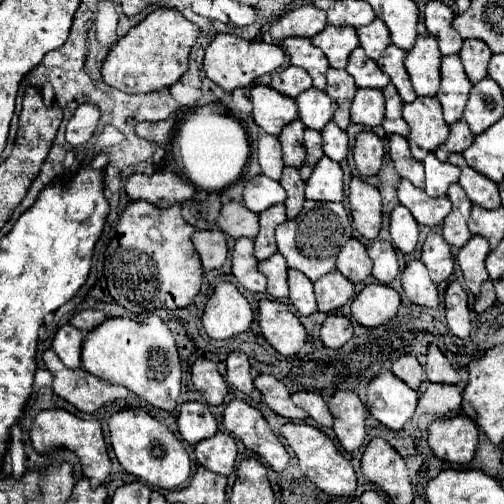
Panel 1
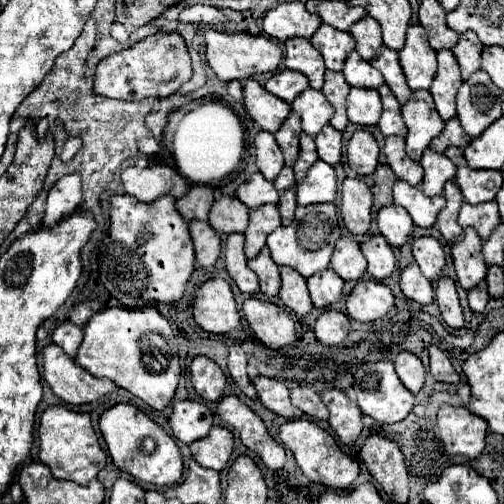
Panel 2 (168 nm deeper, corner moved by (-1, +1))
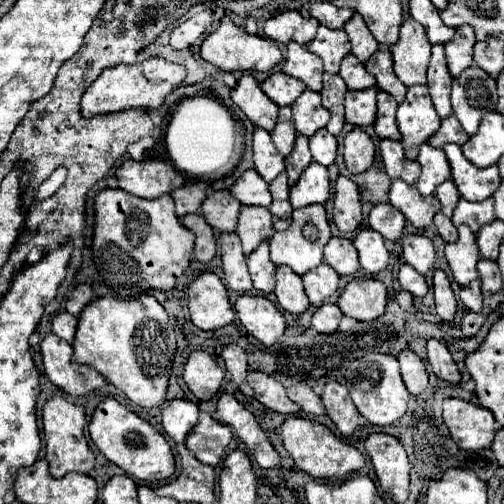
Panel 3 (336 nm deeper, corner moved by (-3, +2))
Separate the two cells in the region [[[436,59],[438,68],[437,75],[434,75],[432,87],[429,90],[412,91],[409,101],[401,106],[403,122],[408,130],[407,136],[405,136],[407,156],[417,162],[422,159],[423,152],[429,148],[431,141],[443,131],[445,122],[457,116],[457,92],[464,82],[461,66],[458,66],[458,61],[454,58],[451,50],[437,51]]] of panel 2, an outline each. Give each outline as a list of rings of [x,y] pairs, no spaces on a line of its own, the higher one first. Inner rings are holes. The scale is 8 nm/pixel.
[[[451,50],[437,51],[436,59],[437,75],[434,75],[432,87],[428,91],[433,97],[441,119],[447,122],[457,116],[456,97],[464,80],[461,75],[461,66],[458,66],[458,61]]]
[[[424,89],[411,92],[409,101],[401,106],[401,113],[408,130],[407,156],[418,162],[431,141],[443,131],[445,122],[437,112],[431,93]]]

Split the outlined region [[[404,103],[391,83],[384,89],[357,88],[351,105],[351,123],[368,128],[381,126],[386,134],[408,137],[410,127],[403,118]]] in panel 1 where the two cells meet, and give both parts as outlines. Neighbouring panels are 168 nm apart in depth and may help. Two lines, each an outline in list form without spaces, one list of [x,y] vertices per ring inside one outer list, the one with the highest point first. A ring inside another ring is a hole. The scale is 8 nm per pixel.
[[[391,83],[386,84],[382,89],[385,98],[385,116],[382,122],[382,128],[386,134],[398,134],[399,136],[408,137],[410,127],[403,118],[404,103],[400,99],[396,87]]]
[[[357,88],[351,105],[351,123],[368,128],[381,126],[385,116],[382,89]]]

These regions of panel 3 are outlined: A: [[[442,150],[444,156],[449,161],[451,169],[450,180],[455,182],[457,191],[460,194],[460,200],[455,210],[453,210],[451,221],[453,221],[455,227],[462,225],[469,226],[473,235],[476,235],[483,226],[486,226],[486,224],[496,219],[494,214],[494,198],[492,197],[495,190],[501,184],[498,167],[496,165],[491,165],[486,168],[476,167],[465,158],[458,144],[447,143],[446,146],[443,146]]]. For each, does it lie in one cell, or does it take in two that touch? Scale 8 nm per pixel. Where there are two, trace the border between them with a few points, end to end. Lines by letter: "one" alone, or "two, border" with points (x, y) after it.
A: two, border (460, 197), (471, 201), (481, 201), (491, 197)

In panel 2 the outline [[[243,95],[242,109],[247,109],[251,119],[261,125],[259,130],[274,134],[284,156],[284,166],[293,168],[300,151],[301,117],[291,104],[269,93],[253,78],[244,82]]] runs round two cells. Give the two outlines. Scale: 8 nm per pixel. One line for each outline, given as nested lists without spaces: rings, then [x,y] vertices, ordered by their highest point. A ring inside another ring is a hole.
[[[253,78],[247,79],[243,87],[244,104],[251,119],[259,123],[258,129],[274,134],[282,127],[292,111],[291,104],[277,98],[264,89],[264,85]]]
[[[291,111],[282,123],[282,127],[274,133],[277,144],[281,147],[284,156],[284,166],[293,168],[297,162],[300,151],[300,136],[302,133],[301,117],[295,111]]]

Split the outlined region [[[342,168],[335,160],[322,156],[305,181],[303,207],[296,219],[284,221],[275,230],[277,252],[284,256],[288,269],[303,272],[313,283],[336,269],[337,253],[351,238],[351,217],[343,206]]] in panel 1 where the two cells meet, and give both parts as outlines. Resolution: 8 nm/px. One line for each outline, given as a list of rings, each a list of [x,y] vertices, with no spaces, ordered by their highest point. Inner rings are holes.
[[[322,156],[305,181],[306,200],[343,202],[344,186],[342,168],[335,160]]]
[[[305,200],[300,213],[296,215],[296,219],[284,221],[279,224],[275,230],[275,240],[277,252],[284,256],[288,269],[295,269],[303,272],[307,278],[313,283],[325,274],[329,274],[336,269],[337,253],[351,238],[353,225],[351,225],[351,217],[344,208],[342,202],[322,202]]]

